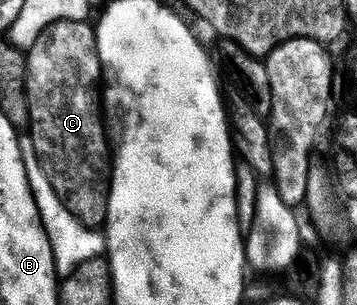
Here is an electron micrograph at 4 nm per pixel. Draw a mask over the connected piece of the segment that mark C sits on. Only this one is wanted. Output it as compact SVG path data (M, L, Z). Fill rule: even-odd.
M89 20L58 21L49 25L42 38L26 53L26 98L30 123L28 135L44 163L44 175L56 195L84 223L84 227L101 230L110 218L110 178L112 176L112 145L104 120L104 101L100 96L103 84L102 60L98 50L98 34Z

